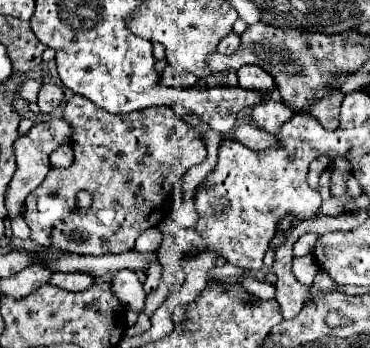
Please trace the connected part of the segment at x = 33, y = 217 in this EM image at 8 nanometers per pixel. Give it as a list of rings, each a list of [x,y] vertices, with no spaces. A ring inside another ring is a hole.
[[[74,95],[66,101],[64,105],[64,117],[62,117],[70,127],[72,127],[72,137],[70,137],[70,143],[72,143],[72,149],[74,149],[74,163],[70,167],[52,167],[46,175],[46,179],[26,197],[26,211],[24,211],[24,219],[30,227],[30,239],[34,243],[40,243],[42,247],[54,247],[54,249],[62,249],[62,251],[68,251],[68,253],[80,253],[80,255],[106,255],[106,253],[124,253],[124,251],[130,251],[134,249],[134,241],[136,237],[148,229],[148,227],[154,227],[162,221],[162,217],[166,215],[166,211],[170,211],[172,203],[178,201],[178,191],[176,187],[180,185],[184,173],[196,165],[196,163],[202,163],[204,157],[206,157],[206,147],[202,143],[202,139],[198,139],[198,135],[188,127],[188,123],[184,123],[182,119],[174,113],[174,109],[170,107],[148,107],[146,111],[134,111],[130,115],[110,115],[108,111],[102,111],[100,107],[94,107],[94,103],[90,103],[86,97],[82,95]],[[78,191],[88,191],[92,193],[92,199],[94,199],[94,205],[88,213],[80,213],[76,211],[76,193]]]

